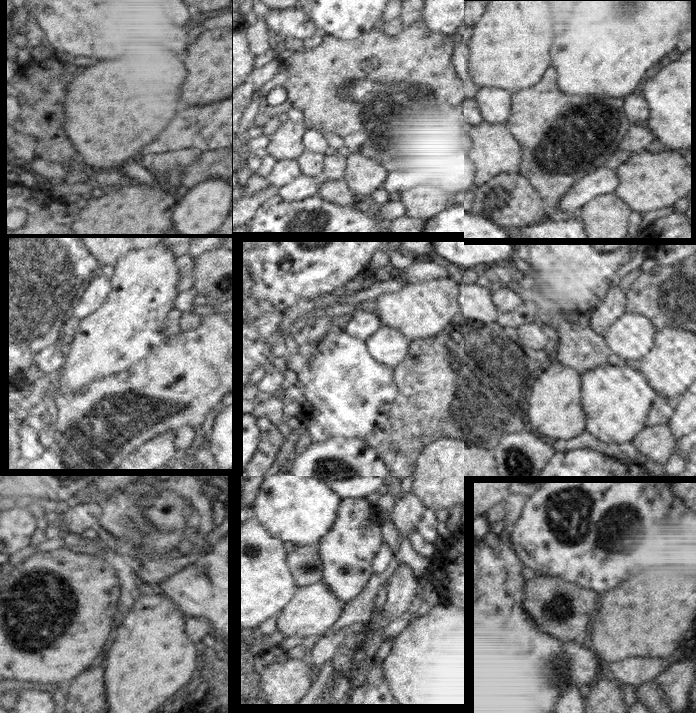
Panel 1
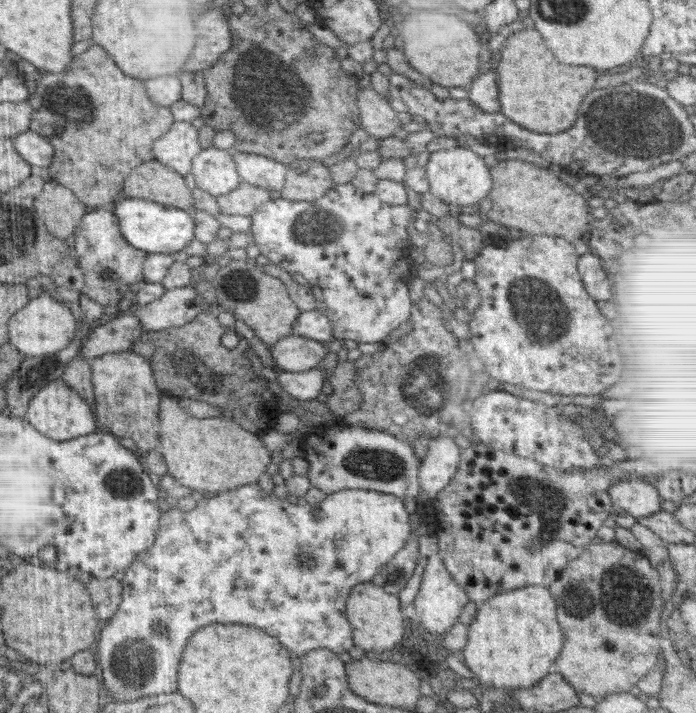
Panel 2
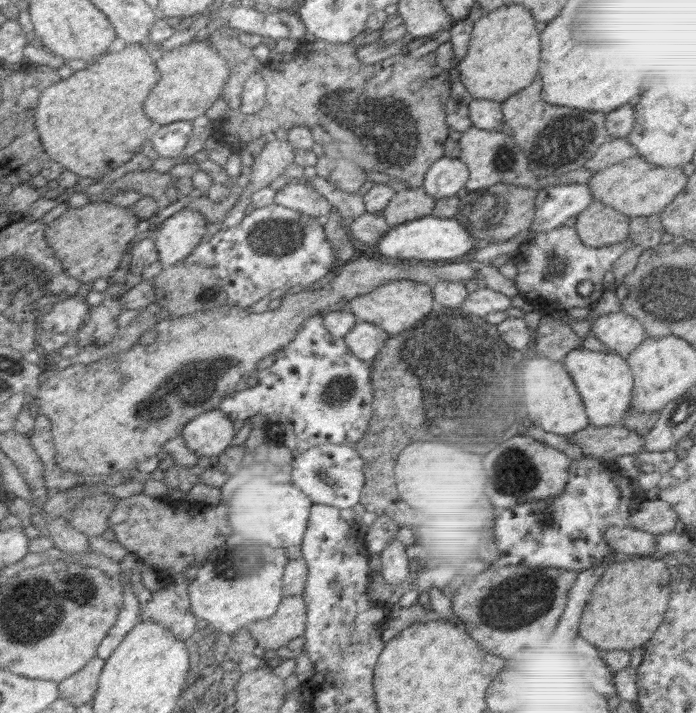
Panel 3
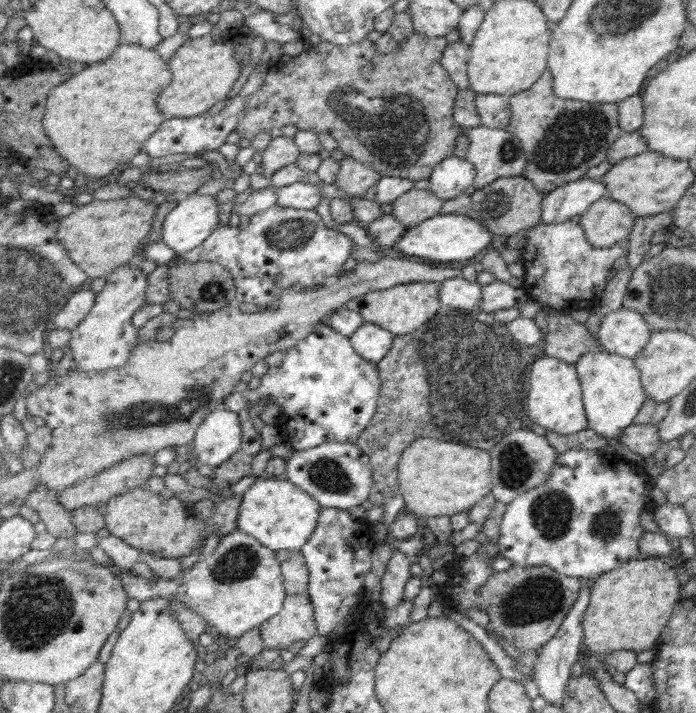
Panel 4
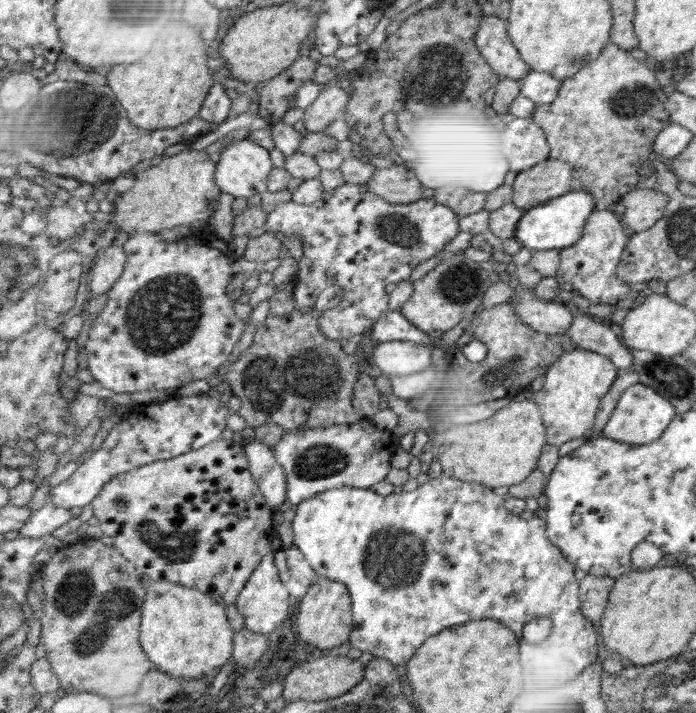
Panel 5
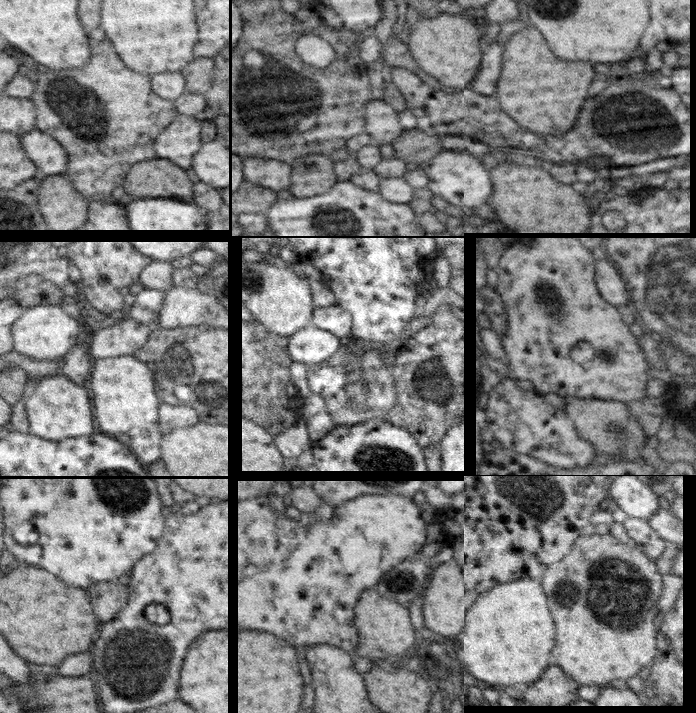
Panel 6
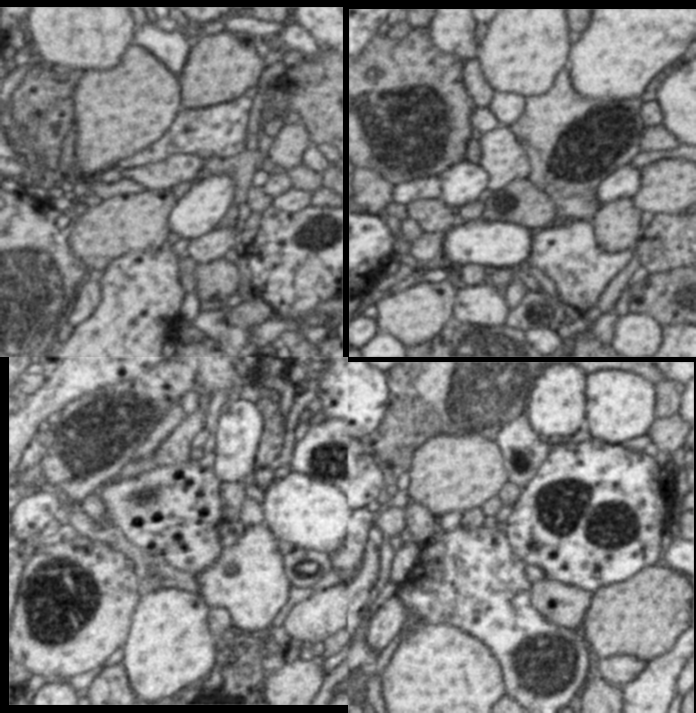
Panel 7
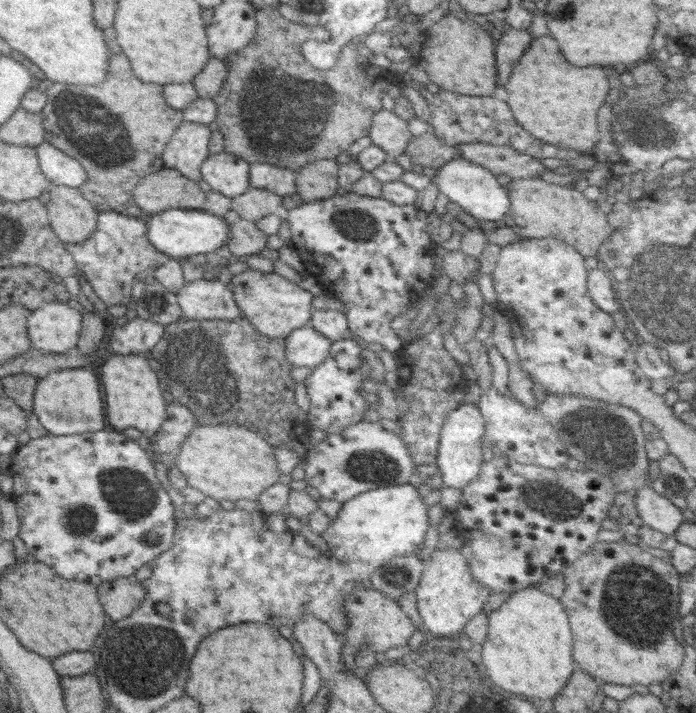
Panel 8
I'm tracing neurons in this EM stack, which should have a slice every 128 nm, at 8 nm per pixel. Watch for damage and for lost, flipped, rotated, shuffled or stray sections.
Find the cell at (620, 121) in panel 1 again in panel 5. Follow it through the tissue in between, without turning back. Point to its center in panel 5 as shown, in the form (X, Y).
(604, 124)

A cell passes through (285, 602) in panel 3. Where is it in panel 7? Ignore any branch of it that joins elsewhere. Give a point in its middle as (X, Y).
(325, 612)

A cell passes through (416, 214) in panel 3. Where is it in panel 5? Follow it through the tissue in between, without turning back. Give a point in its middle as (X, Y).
(465, 202)

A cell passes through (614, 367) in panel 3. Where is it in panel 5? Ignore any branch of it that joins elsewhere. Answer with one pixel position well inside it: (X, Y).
(641, 415)

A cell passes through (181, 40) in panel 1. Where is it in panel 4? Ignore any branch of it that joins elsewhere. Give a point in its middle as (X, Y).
(139, 18)

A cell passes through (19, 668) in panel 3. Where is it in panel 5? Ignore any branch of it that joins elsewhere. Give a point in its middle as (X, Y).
(93, 598)

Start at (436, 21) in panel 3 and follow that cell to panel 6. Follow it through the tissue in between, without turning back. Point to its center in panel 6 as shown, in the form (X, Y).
(217, 24)

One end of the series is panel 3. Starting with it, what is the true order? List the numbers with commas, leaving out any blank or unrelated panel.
3, 4, 1, 7, 8, 6, 2, 5

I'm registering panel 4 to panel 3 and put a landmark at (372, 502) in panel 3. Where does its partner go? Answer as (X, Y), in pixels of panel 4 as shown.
(372, 502)

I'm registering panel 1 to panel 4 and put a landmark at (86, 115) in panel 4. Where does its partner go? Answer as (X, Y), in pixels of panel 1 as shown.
(92, 111)

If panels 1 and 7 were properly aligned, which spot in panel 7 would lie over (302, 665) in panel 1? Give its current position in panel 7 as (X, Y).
(302, 667)

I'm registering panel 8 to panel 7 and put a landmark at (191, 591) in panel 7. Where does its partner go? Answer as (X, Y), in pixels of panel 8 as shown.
(513, 599)

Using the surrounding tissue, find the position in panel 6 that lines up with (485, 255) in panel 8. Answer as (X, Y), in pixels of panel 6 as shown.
(497, 254)

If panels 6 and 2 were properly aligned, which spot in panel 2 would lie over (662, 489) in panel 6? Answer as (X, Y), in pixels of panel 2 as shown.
(675, 496)

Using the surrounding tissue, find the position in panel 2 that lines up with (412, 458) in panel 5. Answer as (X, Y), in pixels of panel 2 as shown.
(283, 458)

